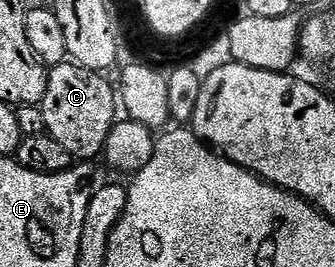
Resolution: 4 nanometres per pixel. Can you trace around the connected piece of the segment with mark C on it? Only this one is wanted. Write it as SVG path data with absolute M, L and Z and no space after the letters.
M72 61L63 62L58 67L50 67L48 72L47 93L39 104L47 134L55 141L59 141L59 145L63 145L63 149L67 149L67 153L71 153L74 160L93 161L96 155L100 156L104 152L107 137L111 133L114 123L119 119L119 115L117 115L117 111L119 113L119 95L114 84L112 87L105 80L106 76L102 72L88 71L85 67L79 67Z

